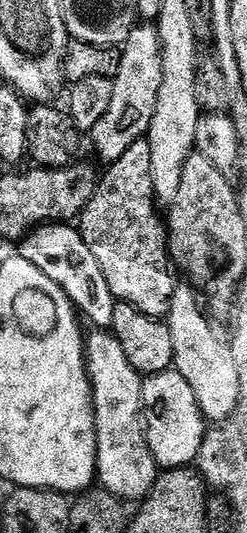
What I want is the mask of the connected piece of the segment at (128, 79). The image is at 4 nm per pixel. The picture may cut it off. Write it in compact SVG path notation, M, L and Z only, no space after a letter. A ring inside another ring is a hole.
M143 23L134 27L128 35L128 41L122 46L113 75L113 93L108 108L89 132L89 138L92 139L98 155L106 163L120 159L149 132L163 75L162 38L158 28L153 27L155 26L152 24Z

